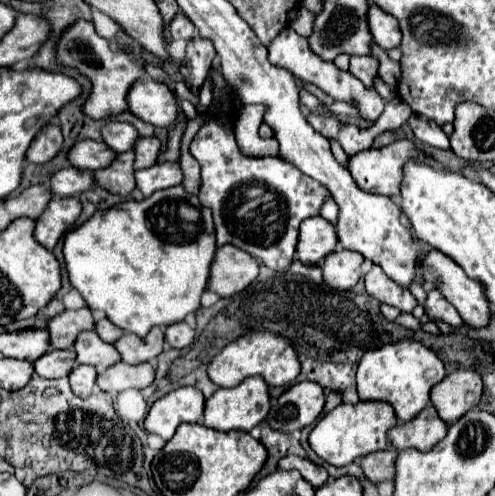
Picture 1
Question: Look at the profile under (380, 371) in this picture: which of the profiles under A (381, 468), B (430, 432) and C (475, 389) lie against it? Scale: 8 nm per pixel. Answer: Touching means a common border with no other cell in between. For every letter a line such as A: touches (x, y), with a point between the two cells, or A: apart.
A: apart
B: touches (415, 416)
C: touches (433, 386)

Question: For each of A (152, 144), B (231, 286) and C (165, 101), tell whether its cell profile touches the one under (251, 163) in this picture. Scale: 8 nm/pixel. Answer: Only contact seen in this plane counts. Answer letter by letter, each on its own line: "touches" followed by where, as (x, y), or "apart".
A: apart
B: touches (242, 250)
C: apart

